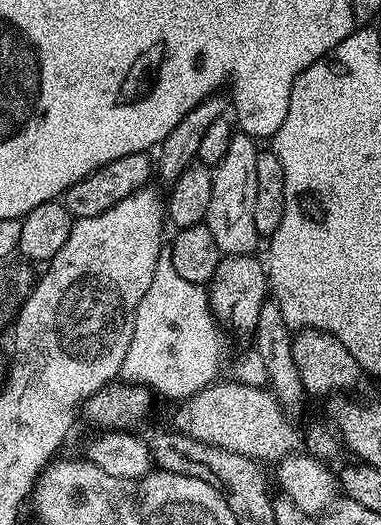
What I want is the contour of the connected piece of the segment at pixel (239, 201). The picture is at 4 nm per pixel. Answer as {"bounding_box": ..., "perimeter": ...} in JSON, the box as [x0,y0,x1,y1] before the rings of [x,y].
{"bounding_box":[206,132,261,257],"perimeter":[[[232,132],[231,142],[227,144],[227,150],[223,152],[223,158],[219,165],[213,169],[213,195],[209,199],[209,211],[206,224],[209,231],[213,231],[213,239],[217,239],[217,247],[220,254],[232,257],[233,255],[252,256],[255,248],[261,244],[261,238],[257,226],[253,224],[253,203],[257,200],[257,155],[261,151],[256,138],[250,137],[245,132]]]}

